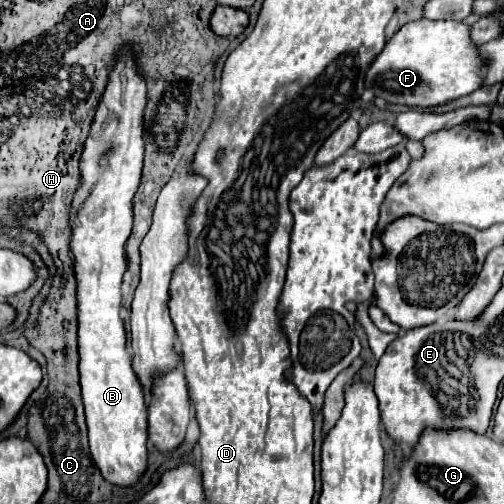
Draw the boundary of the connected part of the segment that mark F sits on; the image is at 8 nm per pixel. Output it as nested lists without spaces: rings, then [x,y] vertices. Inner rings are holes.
[[[416,20],[404,24],[396,36],[384,46],[382,54],[376,56],[376,62],[372,62],[368,74],[366,74],[366,88],[376,94],[376,98],[386,100],[388,104],[400,104],[400,106],[442,106],[452,100],[458,100],[462,96],[472,94],[474,90],[482,88],[486,80],[486,60],[480,56],[478,44],[472,42],[470,26],[460,20]]]

